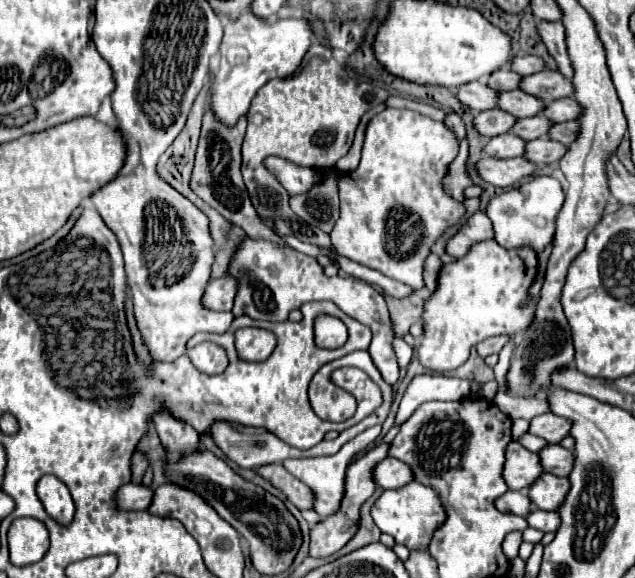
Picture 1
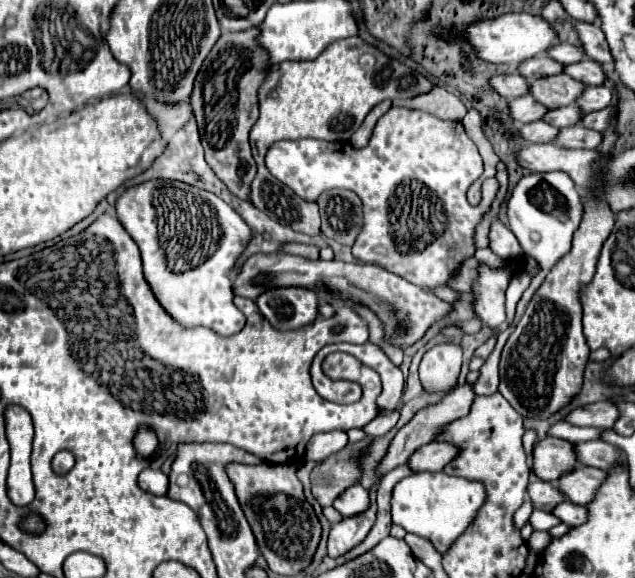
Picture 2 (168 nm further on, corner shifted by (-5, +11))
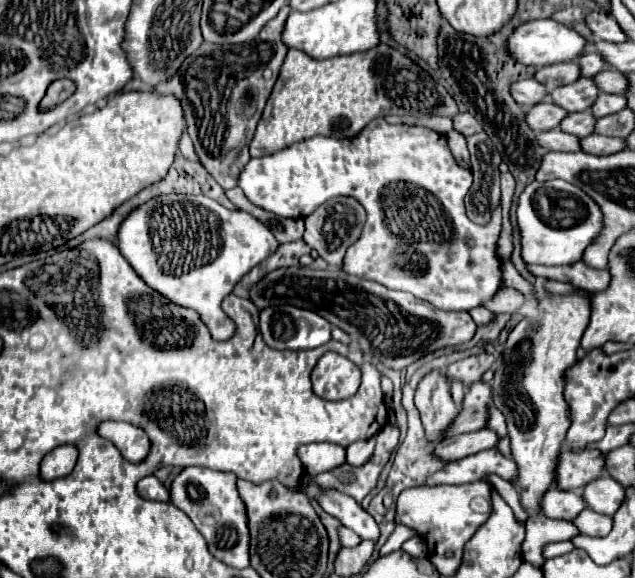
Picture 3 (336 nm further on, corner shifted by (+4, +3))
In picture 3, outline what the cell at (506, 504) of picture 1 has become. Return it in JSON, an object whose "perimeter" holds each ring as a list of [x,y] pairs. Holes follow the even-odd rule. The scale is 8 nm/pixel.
{"perimeter":[[[548,488],[540,500],[540,512],[548,518],[560,518],[560,520],[572,520],[580,510],[584,510],[586,504],[578,492],[566,492],[558,488]]]}

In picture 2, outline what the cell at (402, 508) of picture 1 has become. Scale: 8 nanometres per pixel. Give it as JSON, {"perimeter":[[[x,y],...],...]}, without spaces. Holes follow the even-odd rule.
{"perimeter":[[[415,472],[403,478],[393,490],[393,524],[399,524],[407,532],[431,540],[437,552],[445,554],[449,546],[471,526],[479,508],[485,504],[485,496],[485,486],[481,482],[449,476],[445,472]]]}

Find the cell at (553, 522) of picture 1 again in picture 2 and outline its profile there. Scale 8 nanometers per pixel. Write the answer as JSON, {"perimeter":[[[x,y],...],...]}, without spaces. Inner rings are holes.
{"perimeter":[[[563,502],[563,504],[559,504],[555,510],[553,510],[553,514],[557,516],[557,518],[561,518],[565,524],[569,524],[569,526],[581,526],[581,524],[585,524],[585,520],[587,520],[587,516],[589,516],[589,512],[587,512],[587,508],[585,506],[579,506],[579,504],[573,504],[573,502]]]}

